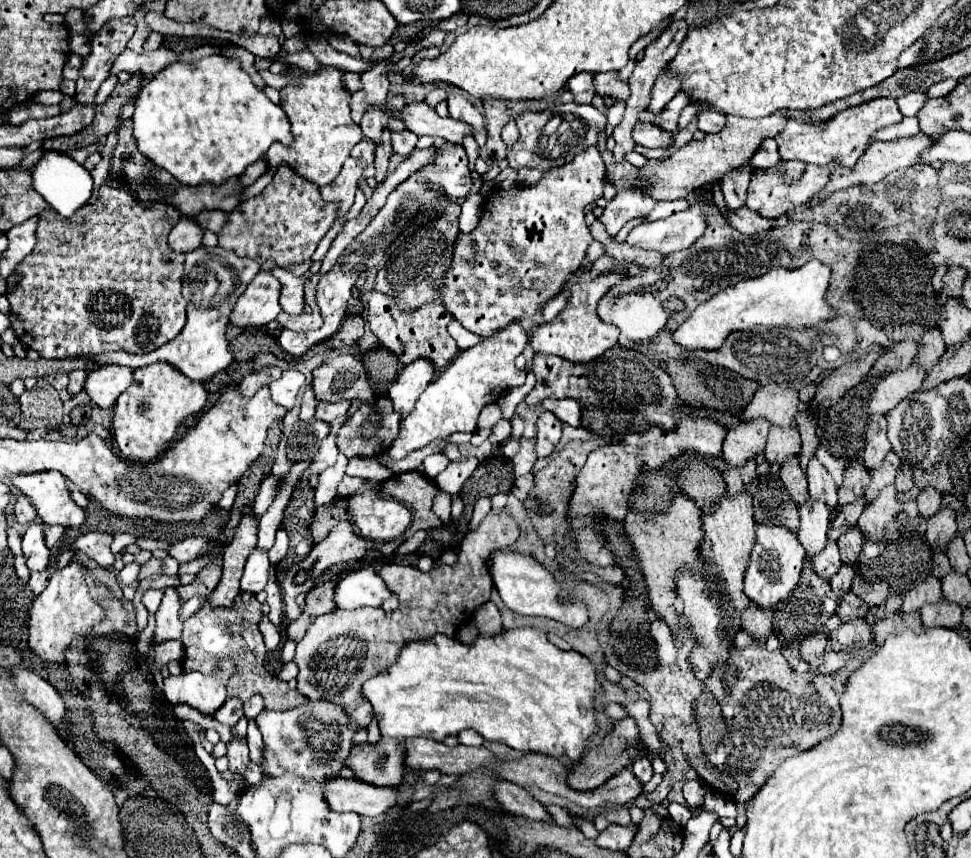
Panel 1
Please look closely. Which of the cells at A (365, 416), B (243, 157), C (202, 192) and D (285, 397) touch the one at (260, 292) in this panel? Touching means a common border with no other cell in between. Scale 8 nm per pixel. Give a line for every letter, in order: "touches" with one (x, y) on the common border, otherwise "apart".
A: apart
B: apart
C: apart
D: apart

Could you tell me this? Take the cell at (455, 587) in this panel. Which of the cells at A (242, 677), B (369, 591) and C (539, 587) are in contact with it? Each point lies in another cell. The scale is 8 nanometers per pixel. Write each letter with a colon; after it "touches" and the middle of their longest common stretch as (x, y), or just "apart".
A: touches (300, 693)
B: touches (359, 607)
C: touches (488, 566)

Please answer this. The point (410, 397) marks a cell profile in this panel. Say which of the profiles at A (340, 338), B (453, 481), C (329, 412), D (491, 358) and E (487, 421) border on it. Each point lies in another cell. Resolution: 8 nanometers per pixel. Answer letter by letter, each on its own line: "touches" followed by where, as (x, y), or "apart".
A: apart
B: apart
C: apart
D: touches (420, 395)
E: apart

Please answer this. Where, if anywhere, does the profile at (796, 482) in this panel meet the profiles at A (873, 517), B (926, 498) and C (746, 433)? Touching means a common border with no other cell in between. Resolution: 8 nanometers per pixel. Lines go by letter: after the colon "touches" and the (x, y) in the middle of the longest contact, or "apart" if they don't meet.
A: apart
B: apart
C: apart

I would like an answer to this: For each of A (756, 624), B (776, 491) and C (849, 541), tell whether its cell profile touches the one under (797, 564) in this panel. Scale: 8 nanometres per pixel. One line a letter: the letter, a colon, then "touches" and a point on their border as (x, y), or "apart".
A: touches (760, 605)
B: touches (779, 523)
C: apart

